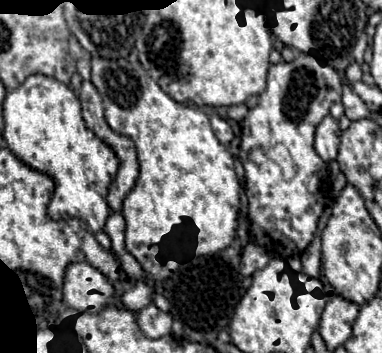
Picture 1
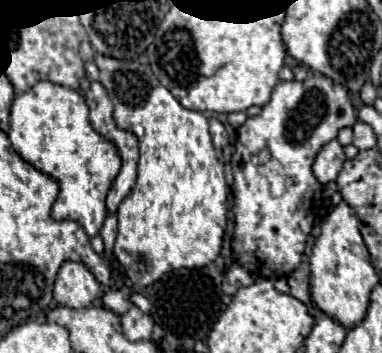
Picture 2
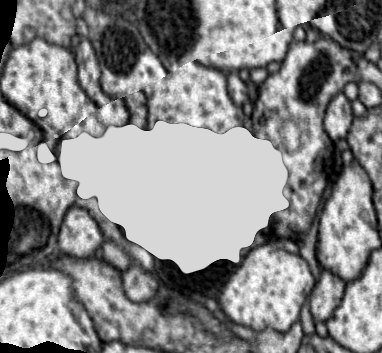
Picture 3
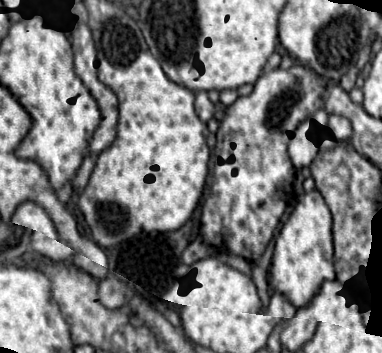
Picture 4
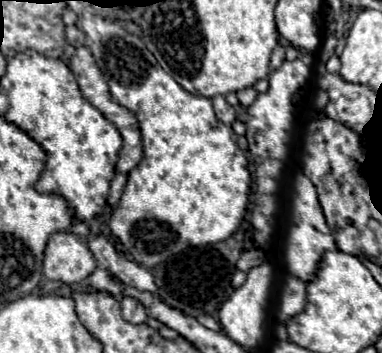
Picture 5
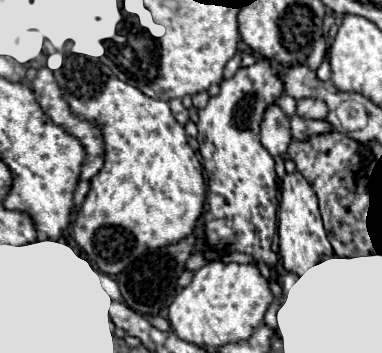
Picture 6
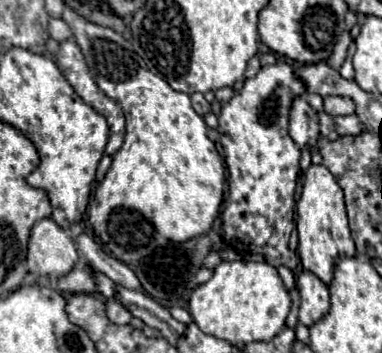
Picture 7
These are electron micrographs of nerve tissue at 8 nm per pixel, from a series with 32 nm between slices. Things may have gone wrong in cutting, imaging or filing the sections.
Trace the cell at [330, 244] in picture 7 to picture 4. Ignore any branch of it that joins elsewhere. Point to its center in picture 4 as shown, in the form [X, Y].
[303, 257]

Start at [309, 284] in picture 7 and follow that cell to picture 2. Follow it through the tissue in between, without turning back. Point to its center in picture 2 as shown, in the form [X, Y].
[327, 337]

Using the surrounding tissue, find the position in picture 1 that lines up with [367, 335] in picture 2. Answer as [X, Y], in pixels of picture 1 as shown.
[380, 307]

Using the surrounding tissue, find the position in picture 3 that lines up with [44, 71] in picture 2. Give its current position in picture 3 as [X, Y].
[41, 28]

